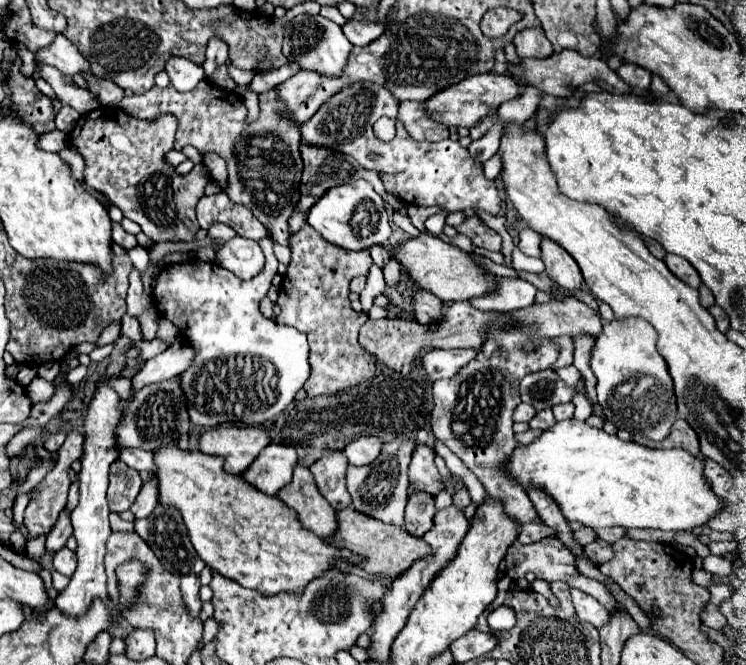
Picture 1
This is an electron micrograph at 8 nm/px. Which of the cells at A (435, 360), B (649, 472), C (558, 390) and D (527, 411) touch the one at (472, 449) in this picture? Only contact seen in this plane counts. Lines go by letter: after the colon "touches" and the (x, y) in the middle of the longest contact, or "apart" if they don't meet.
A: touches (461, 367)
B: touches (509, 475)
C: touches (524, 376)
D: touches (513, 411)

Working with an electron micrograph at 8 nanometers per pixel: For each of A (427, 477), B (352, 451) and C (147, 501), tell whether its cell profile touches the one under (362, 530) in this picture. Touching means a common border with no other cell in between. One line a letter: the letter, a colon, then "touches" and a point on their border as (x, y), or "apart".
A: apart
B: apart
C: apart

